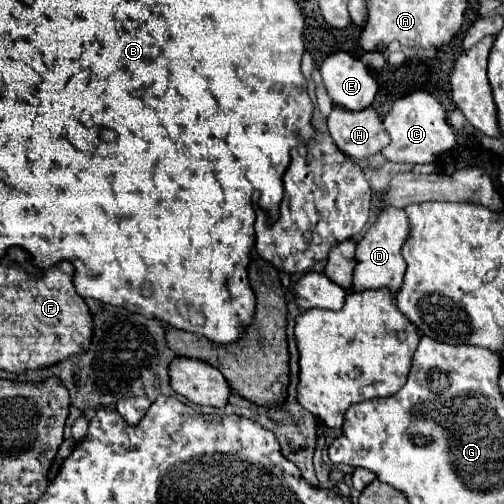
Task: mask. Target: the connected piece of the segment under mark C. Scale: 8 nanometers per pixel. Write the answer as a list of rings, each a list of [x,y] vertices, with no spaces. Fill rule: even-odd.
[[[413,92],[405,98],[399,98],[393,104],[391,112],[385,116],[385,128],[391,136],[391,144],[383,148],[383,156],[393,162],[433,162],[441,152],[449,150],[455,144],[455,134],[447,124],[445,108],[429,92]]]

